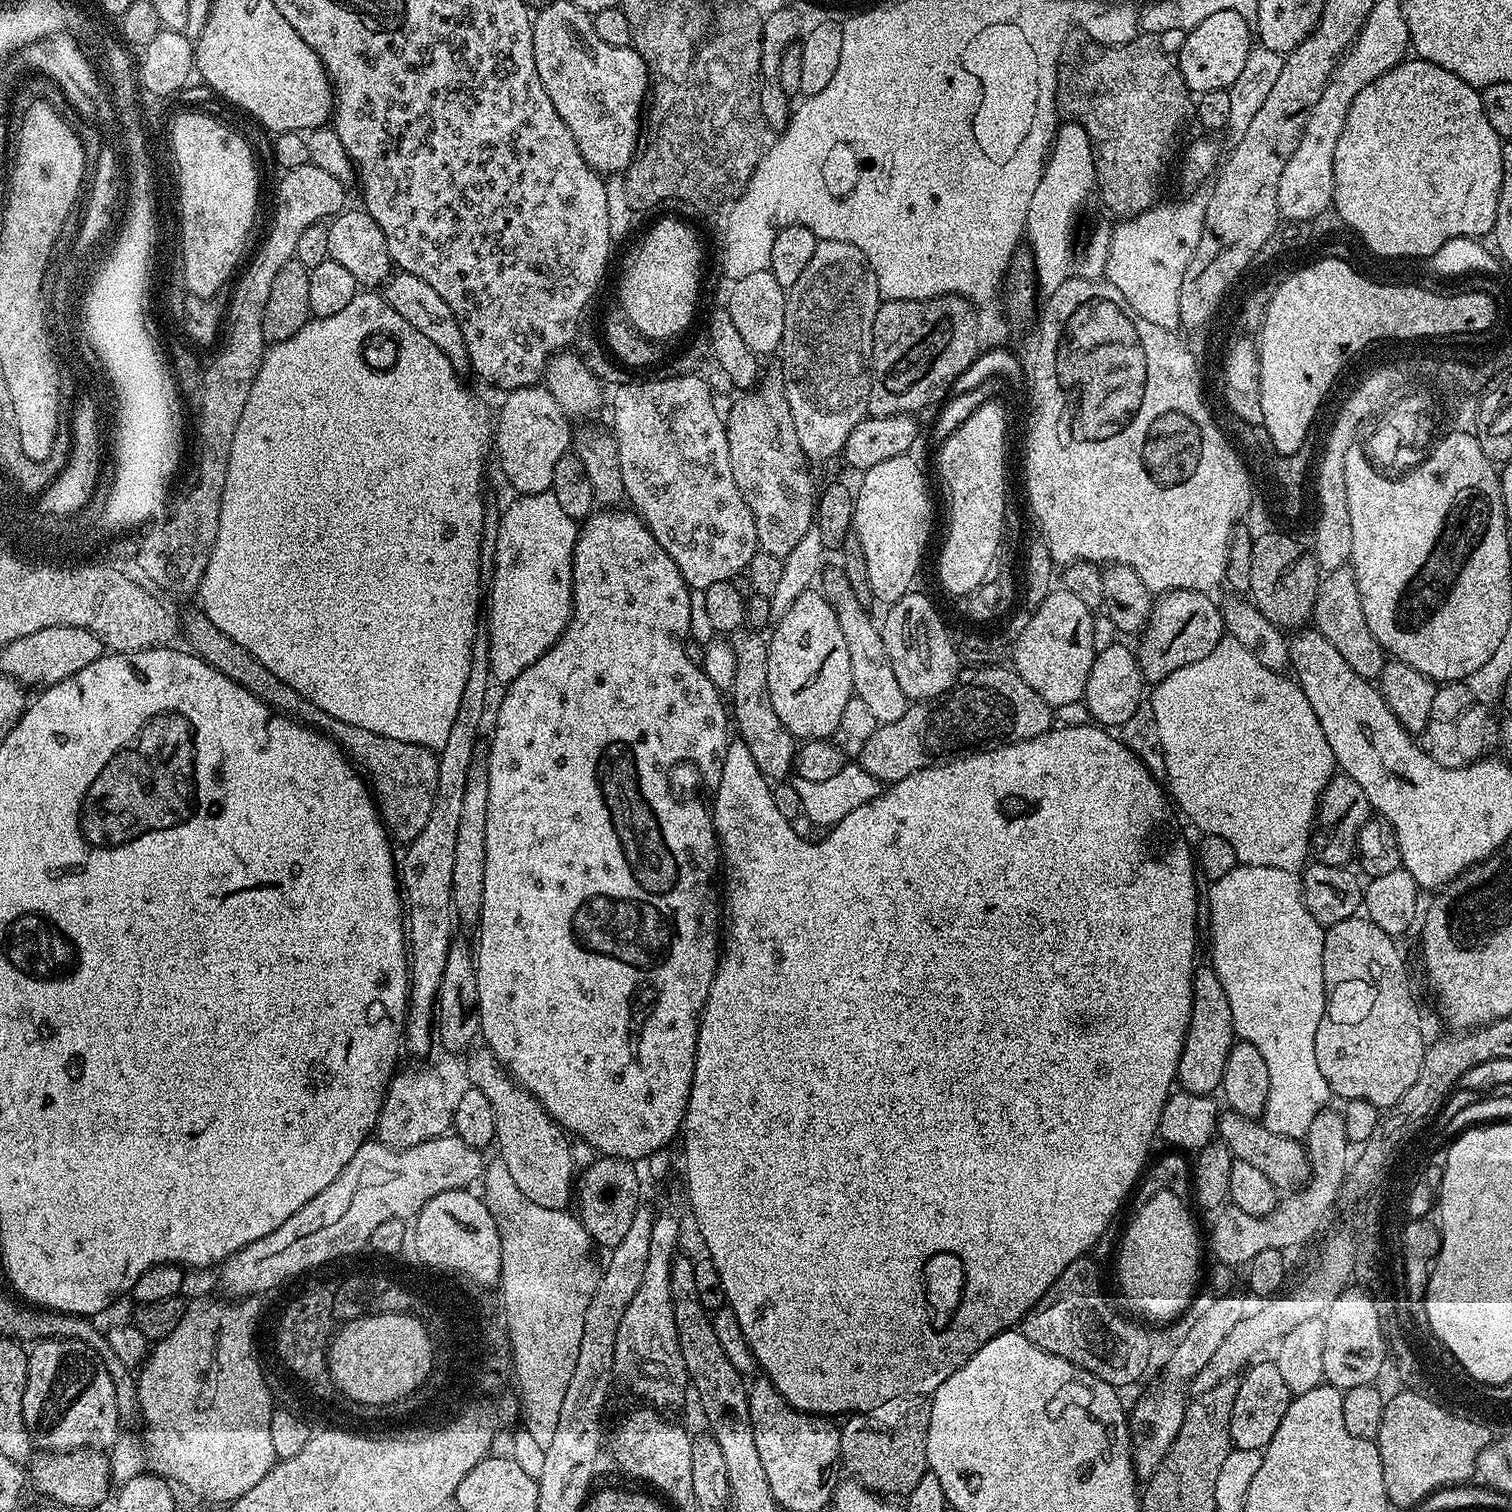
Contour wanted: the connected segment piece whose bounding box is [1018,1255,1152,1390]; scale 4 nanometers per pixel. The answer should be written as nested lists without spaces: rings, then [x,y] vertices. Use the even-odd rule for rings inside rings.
[[[1087,1255],[1070,1262],[1070,1266],[1058,1274],[1050,1290],[1046,1290],[1046,1294],[1042,1294],[1042,1298],[1038,1298],[1035,1306],[1025,1314],[1018,1328],[1030,1338],[1030,1342],[1034,1342],[1034,1346],[1058,1354],[1058,1358],[1066,1358],[1066,1362],[1090,1370],[1113,1388],[1124,1390],[1127,1384],[1136,1384],[1143,1378],[1152,1360],[1152,1340],[1142,1325],[1119,1316],[1112,1309],[1100,1281],[1100,1272],[1092,1259]]]

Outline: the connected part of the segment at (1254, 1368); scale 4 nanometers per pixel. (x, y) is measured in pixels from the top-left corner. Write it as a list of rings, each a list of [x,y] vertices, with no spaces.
[[[1264,1358],[1253,1363],[1239,1377],[1238,1394],[1234,1398],[1234,1414],[1230,1414],[1230,1438],[1237,1449],[1244,1452],[1256,1452],[1267,1448],[1274,1438],[1278,1426],[1293,1398],[1292,1391],[1282,1379],[1282,1373],[1271,1359]]]

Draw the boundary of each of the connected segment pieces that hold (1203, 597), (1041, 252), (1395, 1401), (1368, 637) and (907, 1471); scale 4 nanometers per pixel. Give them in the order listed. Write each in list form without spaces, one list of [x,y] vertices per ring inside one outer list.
[[[1174,590],[1155,597],[1148,623],[1138,636],[1140,645],[1134,648],[1142,675],[1165,677],[1173,668],[1214,650],[1214,646],[1225,639],[1224,613],[1221,605],[1216,605],[1210,597],[1208,592],[1198,590]]]
[[[1075,122],[1067,123],[1061,123],[1057,127],[1048,159],[1044,161],[1044,173],[1042,178],[1038,178],[1038,187],[1034,189],[1034,198],[1030,198],[1030,210],[1028,211],[1026,244],[1031,251],[1032,261],[1036,267],[1037,285],[1046,294],[1056,290],[1062,282],[1071,279],[1074,274],[1074,269],[1072,269],[1072,227],[1076,224],[1076,215],[1079,214],[1080,207],[1087,202],[1091,192],[1093,195],[1098,184],[1094,152],[1086,130]]]
[[[1400,1390],[1397,1396],[1387,1397],[1382,1414],[1382,1426],[1374,1443],[1382,1458],[1382,1478],[1386,1482],[1389,1505],[1397,1501],[1414,1502],[1416,1496],[1424,1496],[1425,1490],[1434,1493],[1471,1481],[1476,1471],[1478,1454],[1482,1454],[1485,1446],[1494,1439],[1493,1429],[1487,1423],[1469,1418],[1467,1415],[1455,1416],[1434,1401],[1436,1400],[1431,1395],[1415,1390]]]
[[[1350,566],[1334,568],[1323,573],[1318,594],[1314,602],[1311,623],[1315,631],[1320,632],[1342,654],[1342,658],[1350,665],[1350,670],[1362,678],[1375,681],[1386,663],[1384,647],[1370,634],[1370,626],[1366,626],[1366,614],[1362,614],[1362,598],[1358,594],[1358,582],[1354,570]]]
[[[848,1418],[840,1428],[840,1459],[839,1463],[844,1464],[845,1473],[851,1474],[855,1480],[869,1488],[871,1492],[878,1492],[885,1498],[907,1498],[910,1490],[918,1486],[922,1474],[929,1472],[928,1459],[926,1458],[926,1434],[928,1433],[927,1423],[910,1422],[898,1430],[881,1430],[875,1426],[869,1426],[863,1419]]]

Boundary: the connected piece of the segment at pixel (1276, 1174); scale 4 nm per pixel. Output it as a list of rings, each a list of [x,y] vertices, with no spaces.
[[[1224,1110],[1219,1113],[1216,1131],[1219,1139],[1231,1151],[1233,1159],[1257,1167],[1266,1178],[1274,1182],[1277,1189],[1290,1190],[1299,1187],[1309,1177],[1308,1156],[1303,1143],[1282,1134],[1274,1134],[1259,1119],[1250,1120],[1237,1112]]]

